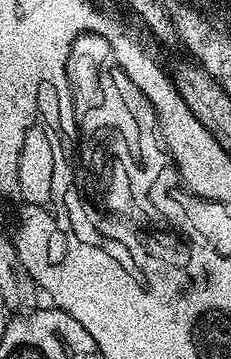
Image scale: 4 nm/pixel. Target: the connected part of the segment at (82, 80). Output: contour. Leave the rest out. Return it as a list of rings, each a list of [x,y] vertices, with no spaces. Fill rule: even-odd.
[[[82,29],[82,32],[76,37],[75,43],[68,47],[66,59],[63,61],[63,71],[70,71],[70,79],[74,85],[74,95],[76,95],[76,105],[80,119],[86,129],[96,133],[104,123],[118,123],[121,129],[128,129],[126,141],[133,143],[135,140],[135,125],[132,123],[130,111],[124,105],[122,97],[118,95],[118,85],[126,81],[112,81],[108,79],[106,73],[100,71],[100,65],[104,63],[102,59],[119,59],[119,51],[116,49],[111,37],[105,37],[100,32],[93,32],[91,29]],[[76,63],[76,69],[74,69]],[[106,93],[112,93],[110,97],[104,97]],[[104,103],[104,110],[98,109]]]

